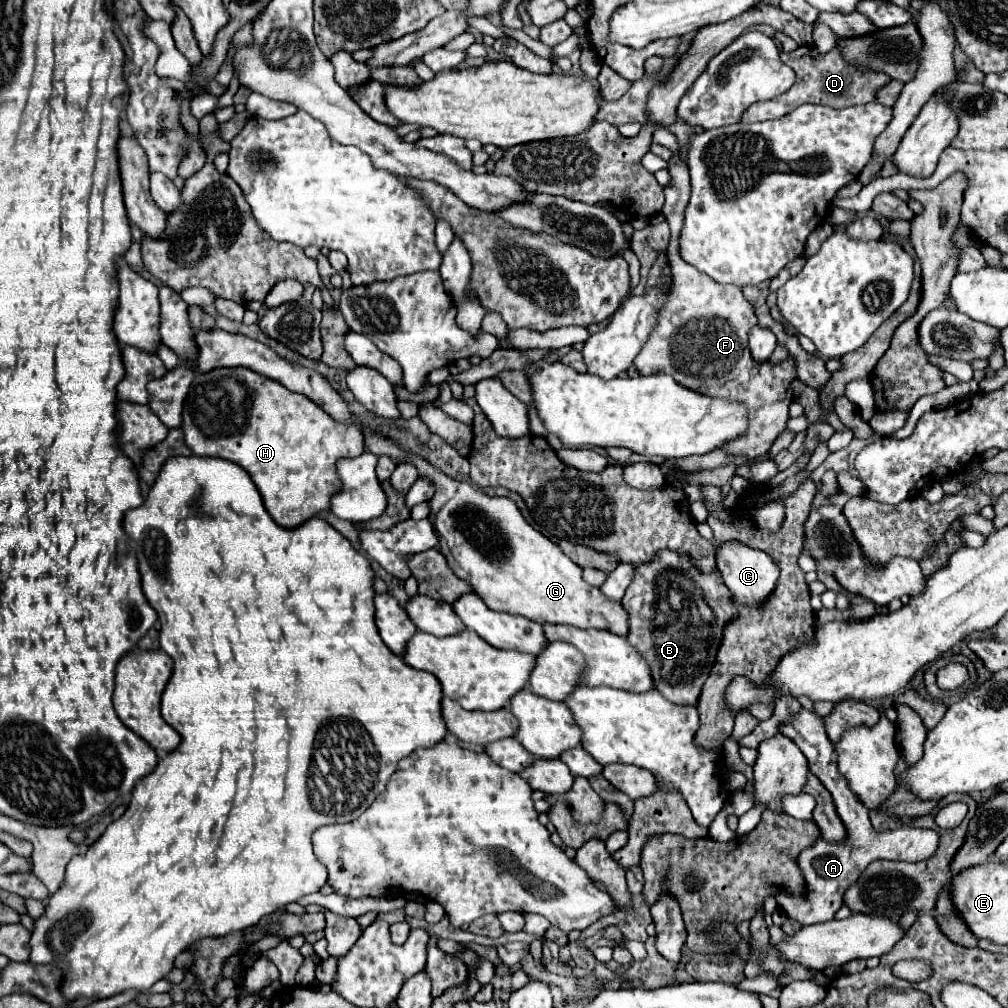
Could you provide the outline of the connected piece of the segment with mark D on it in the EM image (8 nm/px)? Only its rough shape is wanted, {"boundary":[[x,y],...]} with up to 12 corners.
{"boundary":[[836,48],[782,54],[798,76],[778,98],[748,106],[742,122],[774,120],[804,102],[874,102],[886,74],[854,70]]}

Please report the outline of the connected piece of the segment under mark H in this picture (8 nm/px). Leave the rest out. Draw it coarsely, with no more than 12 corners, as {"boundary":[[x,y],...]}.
{"boundary":[[248,368],[196,374],[186,446],[242,466],[296,528],[358,426]]}

